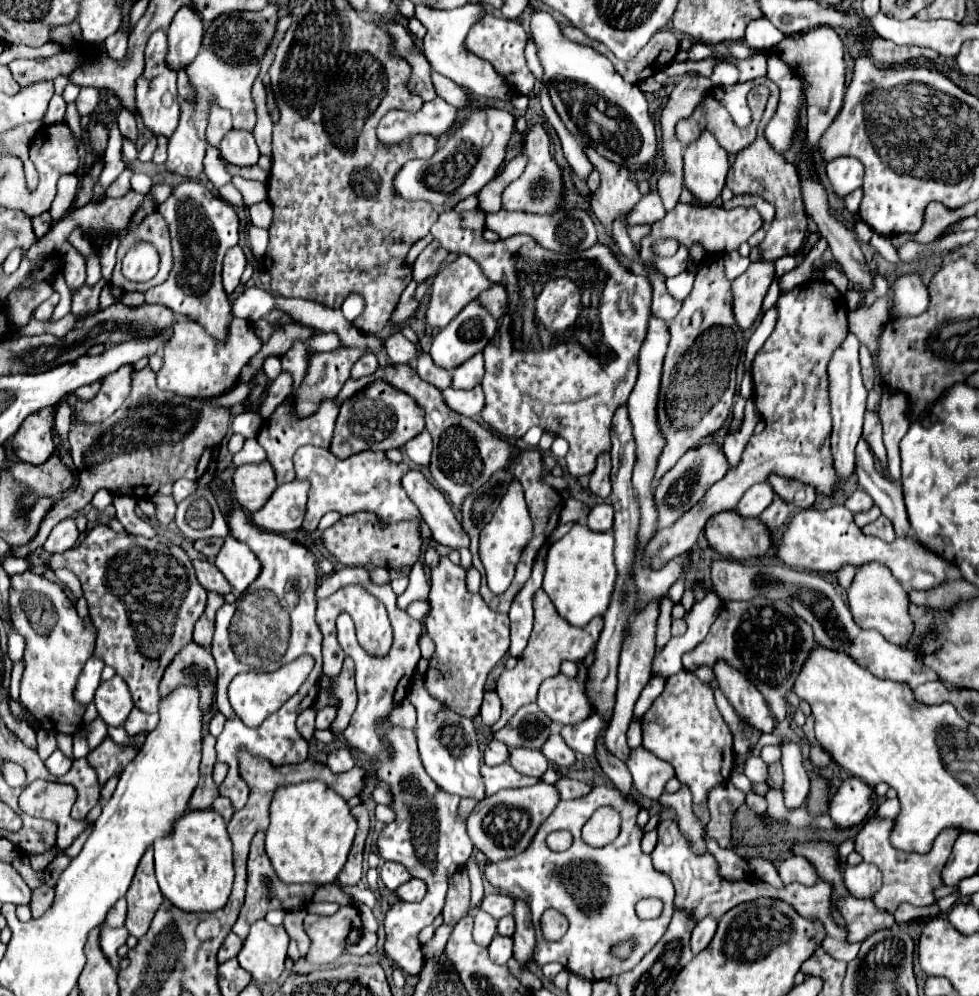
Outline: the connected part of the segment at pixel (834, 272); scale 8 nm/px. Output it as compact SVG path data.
M828 267L825 269L824 280L832 283L842 294L848 290L848 278L844 272L835 267Z

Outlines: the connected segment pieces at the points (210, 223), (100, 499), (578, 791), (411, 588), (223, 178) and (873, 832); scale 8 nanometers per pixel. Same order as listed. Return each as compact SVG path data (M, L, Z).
M182 181L174 187L172 197L166 203L158 205L158 213L170 225L174 269L162 285L156 285L144 293L146 303L166 305L176 315L184 315L190 321L202 325L204 331L216 341L224 341L228 337L234 315L232 305L222 289L220 273L226 251L238 245L240 219L234 207L212 195L198 181Z
M100 489L100 491L94 495L94 499L92 499L92 505L94 505L96 509L104 509L104 507L108 507L110 503L112 503L112 493L106 491L106 489Z
M562 777L556 783L556 789L560 791L560 799L578 799L578 797L582 797L590 791L590 787L586 783L574 781L574 779L568 779L568 777Z
M410 573L408 589L402 595L398 595L398 607L406 609L414 599L426 599L428 591L430 591L430 587L422 585L422 579L414 579L414 573Z
M208 145L206 149L206 157L204 157L204 173L208 177L208 181L214 185L214 187L222 187L224 183L230 183L232 177L228 175L228 171L224 169L222 161L218 159L218 149Z
M870 819L856 835L856 851L864 857L866 863L874 863L882 871L882 877L884 877L880 891L872 897L876 907L894 913L900 901L906 901L916 907L932 905L936 901L934 889L944 885L944 881L940 879L940 871L944 869L944 863L950 857L950 851L958 837L958 831L942 831L936 837L934 847L928 853L920 855L920 853L906 853L906 851L892 847L892 843L890 843L892 827L894 827L892 819Z

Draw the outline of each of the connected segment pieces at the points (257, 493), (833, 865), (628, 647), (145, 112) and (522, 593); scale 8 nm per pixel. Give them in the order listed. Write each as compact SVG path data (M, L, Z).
M268 461L240 465L234 473L236 501L252 513L264 507L276 487L276 473L272 471L272 465Z
M804 841L804 843L794 843L792 845L794 855L802 855L808 861L814 863L820 881L832 885L832 899L830 899L830 915L838 923L838 927L844 927L844 919L840 919L840 913L836 913L836 903L848 895L844 881L842 881L842 871L846 867L846 861L840 859L836 845L828 841Z
M648 603L648 607L644 607L642 613L632 619L630 629L628 629L628 635L624 637L624 643L622 643L620 667L618 667L616 705L614 705L612 723L610 723L608 731L606 731L606 737L604 737L604 747L614 757L618 757L620 761L626 761L628 755L630 755L630 747L626 745L626 731L628 731L628 725L632 721L634 703L636 703L640 691L650 681L650 663L652 663L652 657L656 653L656 621L658 621L658 615L660 615L660 605L658 603Z
M164 31L152 33L148 45L146 45L146 69L142 77L136 81L136 109L144 121L144 125L154 131L154 135L166 135L170 137L174 129L178 127L180 117L180 99L176 91L176 71L168 67L166 61L168 53L168 39Z
M536 561L530 579L526 581L526 587L518 591L518 595L512 601L508 616L510 619L510 647L508 653L518 658L528 643L532 623L534 623L534 593L542 587L544 577L544 561Z

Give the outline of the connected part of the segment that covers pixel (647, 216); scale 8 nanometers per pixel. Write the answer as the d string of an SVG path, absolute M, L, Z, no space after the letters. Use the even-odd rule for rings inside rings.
M656 191L644 195L640 199L640 203L636 203L636 207L632 209L632 215L628 215L626 219L626 225L640 225L640 223L646 223L646 225L652 225L654 221L662 219L666 215L666 209L662 205L662 199Z

